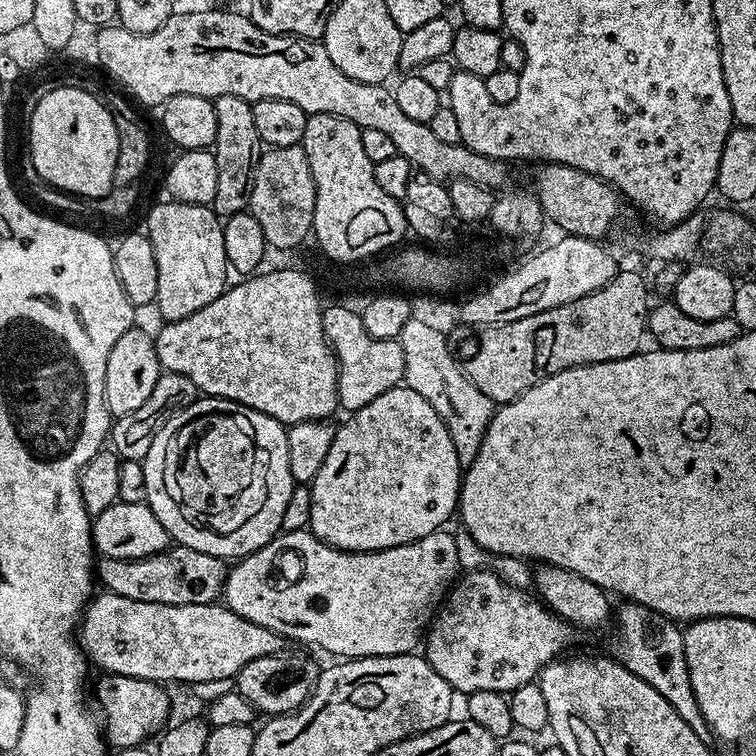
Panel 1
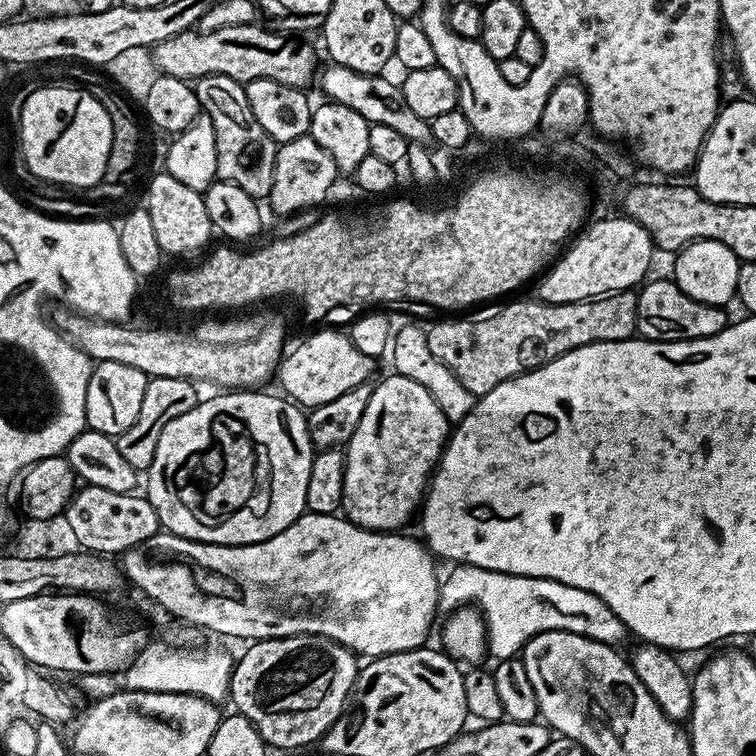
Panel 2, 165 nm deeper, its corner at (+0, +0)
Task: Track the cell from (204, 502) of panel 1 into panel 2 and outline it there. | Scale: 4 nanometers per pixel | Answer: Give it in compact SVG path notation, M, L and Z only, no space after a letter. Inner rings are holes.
M268 390L221 391L219 393L221 396L212 396L209 400L201 399L193 408L186 410L186 414L178 414L178 418L174 418L174 422L169 422L166 430L162 430L162 438L158 438L158 450L154 450L154 462L146 469L146 476L148 476L146 495L158 514L163 531L173 532L176 536L203 544L229 544L230 546L257 544L274 538L274 534L282 534L286 526L290 526L297 518L304 515L306 486L310 483L310 466L314 455L308 429L308 417L305 409L299 404L283 395L271 396L270 393L264 391Z

